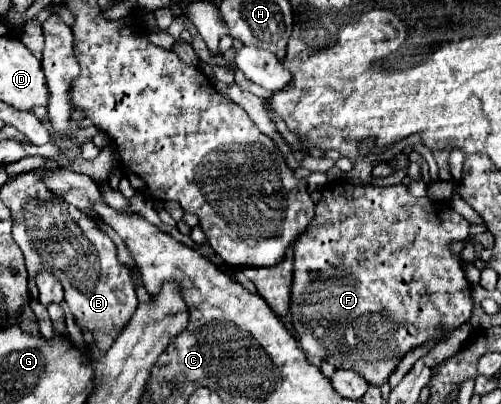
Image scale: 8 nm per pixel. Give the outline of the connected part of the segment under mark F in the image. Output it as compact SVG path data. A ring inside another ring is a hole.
M336 183L328 185L322 189L322 199L316 203L314 209L314 219L306 227L306 231L296 239L294 243L294 279L292 279L292 303L290 303L290 315L292 315L292 327L298 333L300 347L306 351L306 355L320 357L322 361L328 361L336 369L352 369L358 375L362 375L368 385L382 387L390 375L396 371L398 363L414 349L426 345L430 339L444 339L448 337L454 329L460 325L468 323L472 309L474 309L474 299L472 299L472 289L470 283L458 263L458 255L454 255L448 245L450 241L462 241L468 237L468 227L470 223L456 213L448 205L440 205L430 201L428 197L416 199L410 195L406 185L392 185L392 187L376 187L376 185L352 185L352 183ZM370 337L380 337L380 357L374 357L376 353L376 343Z

